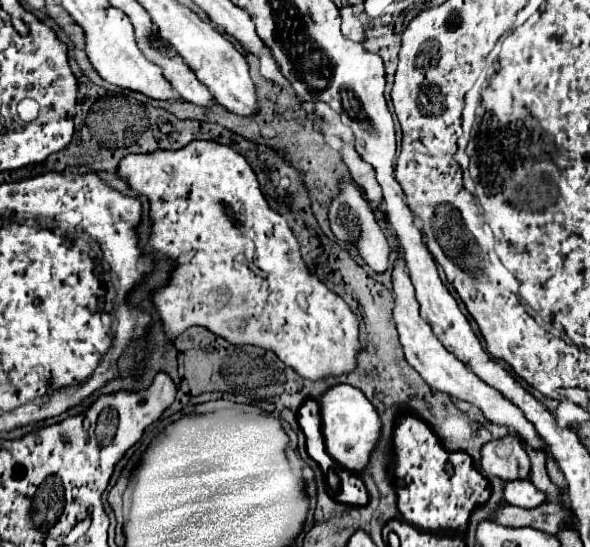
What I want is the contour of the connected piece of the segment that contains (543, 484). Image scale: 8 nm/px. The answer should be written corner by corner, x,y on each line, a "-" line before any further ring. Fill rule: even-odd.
530,452
530,460
532,460
530,482
536,488
542,488
542,492
546,492
550,498
562,500
562,494
554,488
554,484
550,484
550,478
546,476
546,464
542,464
542,456
538,456
538,452

